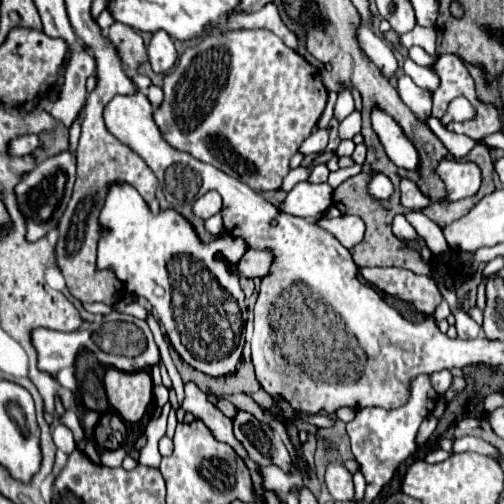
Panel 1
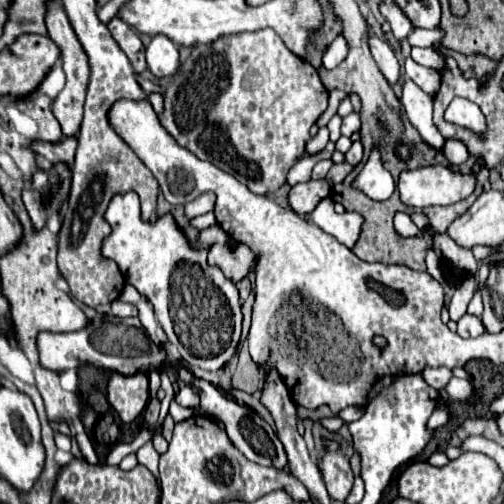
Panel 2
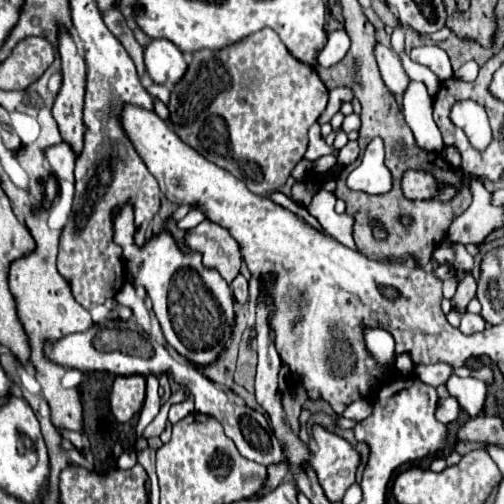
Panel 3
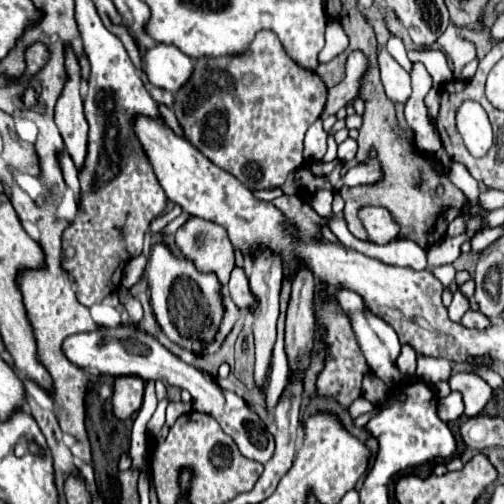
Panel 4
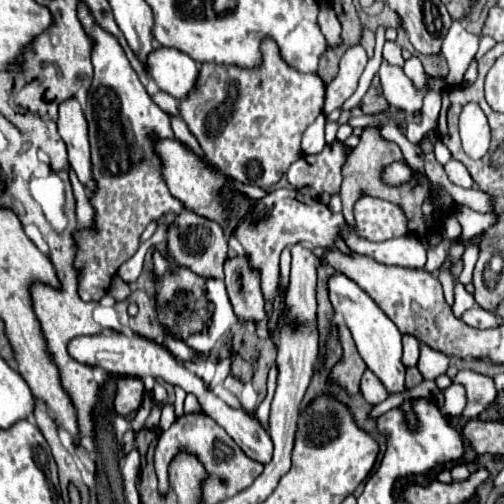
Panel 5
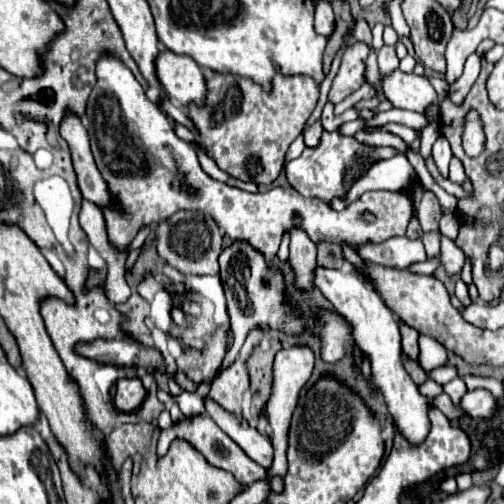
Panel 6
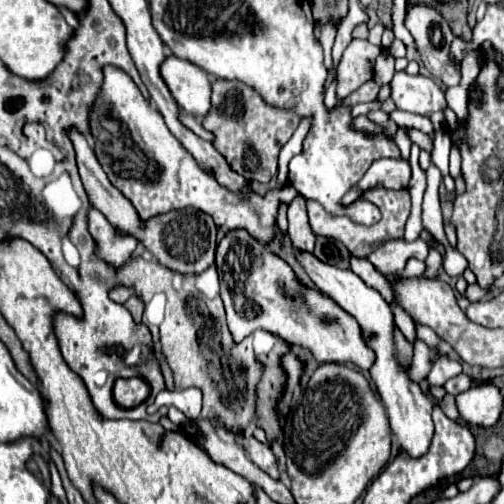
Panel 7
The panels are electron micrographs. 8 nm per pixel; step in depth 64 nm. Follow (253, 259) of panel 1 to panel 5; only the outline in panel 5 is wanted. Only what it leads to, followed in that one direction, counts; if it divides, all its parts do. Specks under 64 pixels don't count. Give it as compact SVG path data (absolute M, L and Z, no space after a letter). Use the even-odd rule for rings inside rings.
M184 210L174 218L174 222L166 230L166 254L178 266L192 270L198 276L206 278L224 278L222 264L228 258L228 240L224 230L214 220L208 220L192 210Z

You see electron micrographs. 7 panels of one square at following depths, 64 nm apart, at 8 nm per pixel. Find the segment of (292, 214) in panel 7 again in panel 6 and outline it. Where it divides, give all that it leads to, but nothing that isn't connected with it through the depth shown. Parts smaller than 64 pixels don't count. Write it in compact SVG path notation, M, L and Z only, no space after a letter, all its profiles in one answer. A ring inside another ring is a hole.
M300 226L290 230L290 262L296 272L296 286L310 288L314 284L316 244L312 244L308 234Z

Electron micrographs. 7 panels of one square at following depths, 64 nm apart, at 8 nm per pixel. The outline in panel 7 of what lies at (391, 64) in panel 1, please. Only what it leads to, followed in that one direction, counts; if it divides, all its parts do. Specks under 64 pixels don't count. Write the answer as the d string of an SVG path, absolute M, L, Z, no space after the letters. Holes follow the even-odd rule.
M396 72L392 86L392 100L400 110L430 116L436 110L448 108L442 88L424 76L408 76L406 72Z

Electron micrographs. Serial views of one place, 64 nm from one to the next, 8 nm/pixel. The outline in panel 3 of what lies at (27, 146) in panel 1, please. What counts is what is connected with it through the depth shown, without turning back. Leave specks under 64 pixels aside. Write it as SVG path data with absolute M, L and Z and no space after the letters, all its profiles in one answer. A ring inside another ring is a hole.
M66 142L48 148L46 156L48 156L52 168L58 170L58 180L74 182L74 160L76 160L76 156Z

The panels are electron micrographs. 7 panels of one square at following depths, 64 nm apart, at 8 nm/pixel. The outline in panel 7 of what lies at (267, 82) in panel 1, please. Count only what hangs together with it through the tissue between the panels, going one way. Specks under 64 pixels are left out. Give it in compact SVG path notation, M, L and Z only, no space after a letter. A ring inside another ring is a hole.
M216 80L212 84L212 110L206 118L202 118L202 126L206 130L210 130L216 140L214 146L216 150L228 160L230 168L238 174L242 174L248 180L258 180L258 182L268 182L276 172L278 172L278 152L280 148L290 140L290 136L294 134L296 126L300 118L290 112L290 110L280 110L280 108L272 108L268 106L260 94L256 90L252 90L250 86L236 82L236 80Z

